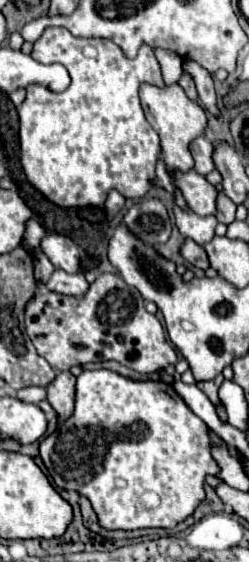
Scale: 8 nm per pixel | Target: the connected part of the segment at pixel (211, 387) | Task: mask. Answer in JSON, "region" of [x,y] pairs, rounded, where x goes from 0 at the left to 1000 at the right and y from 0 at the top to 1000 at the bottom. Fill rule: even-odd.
{"region":[[[876,667],[859,678],[827,678],[827,681],[787,681],[835,706],[843,706],[843,714],[867,721],[884,710],[876,710],[876,692],[884,692],[884,685],[892,685],[892,678],[900,678],[900,671],[892,667]]]}

